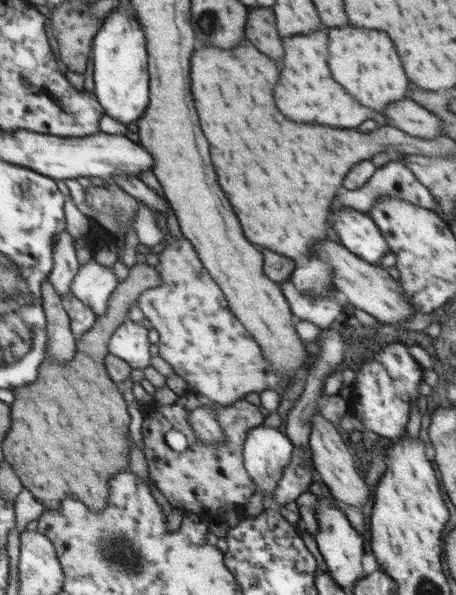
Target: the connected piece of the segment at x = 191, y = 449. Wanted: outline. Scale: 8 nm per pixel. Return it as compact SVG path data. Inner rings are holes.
M188 391L170 405L147 408L142 414L141 450L146 461L148 479L161 491L172 508L182 510L185 518L202 515L217 525L224 522L219 512L221 507L228 511L238 505L244 506L256 490L243 466L243 443L251 427L262 424L264 417L258 412L258 407L244 399L236 400L226 407L216 407L217 422L225 437L215 445L200 443L191 428L189 418L195 407L204 404L209 406L210 400ZM167 431L179 431L184 435L186 447L183 451L175 452L168 448L164 442L164 433Z

